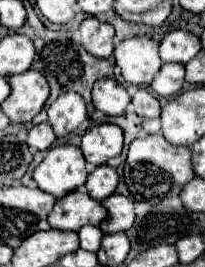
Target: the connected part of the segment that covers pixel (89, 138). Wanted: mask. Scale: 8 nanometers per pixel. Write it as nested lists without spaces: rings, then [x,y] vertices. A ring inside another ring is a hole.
[[[98,124],[90,128],[82,136],[82,152],[86,162],[100,166],[106,164],[106,160],[120,156],[122,152],[122,130],[114,124]]]

